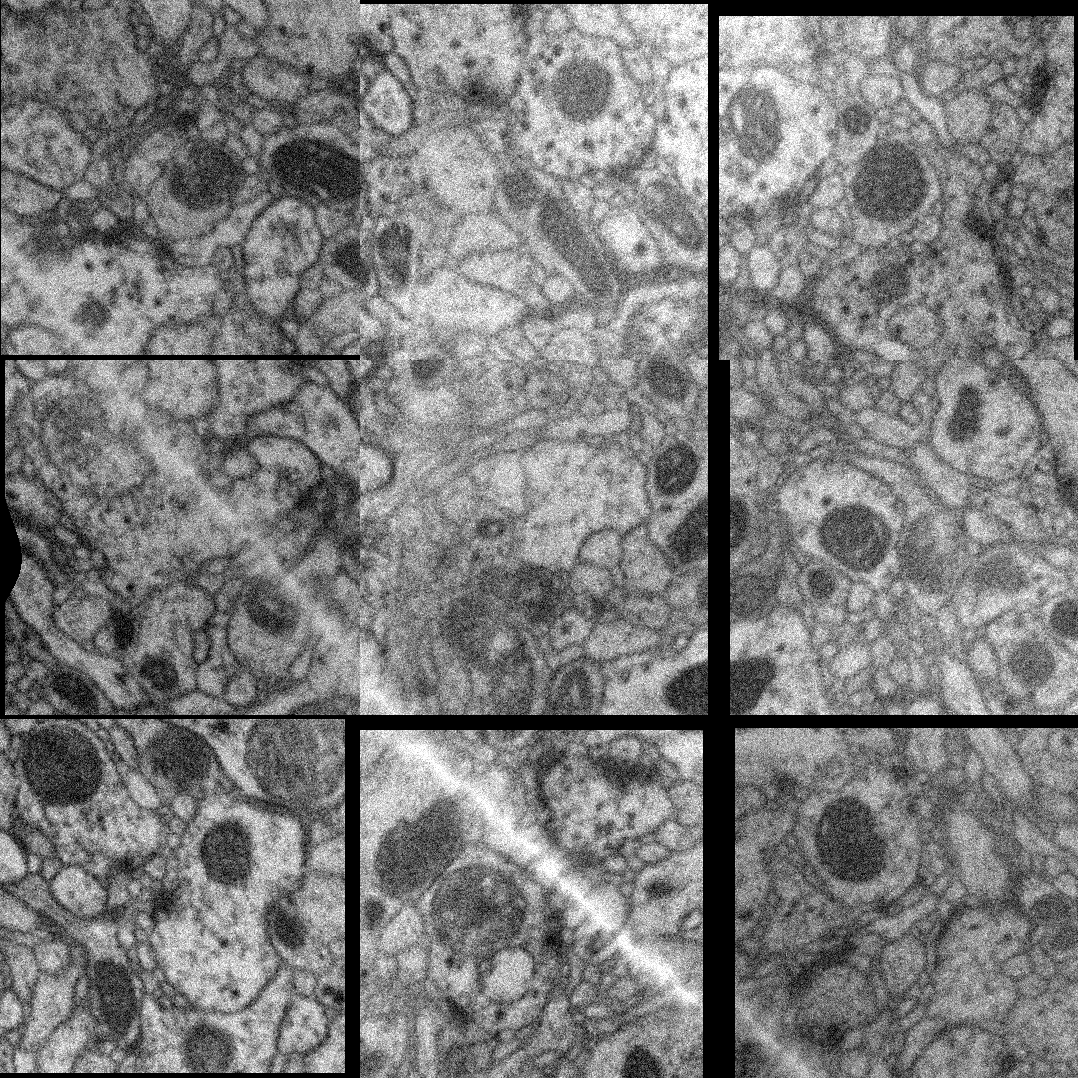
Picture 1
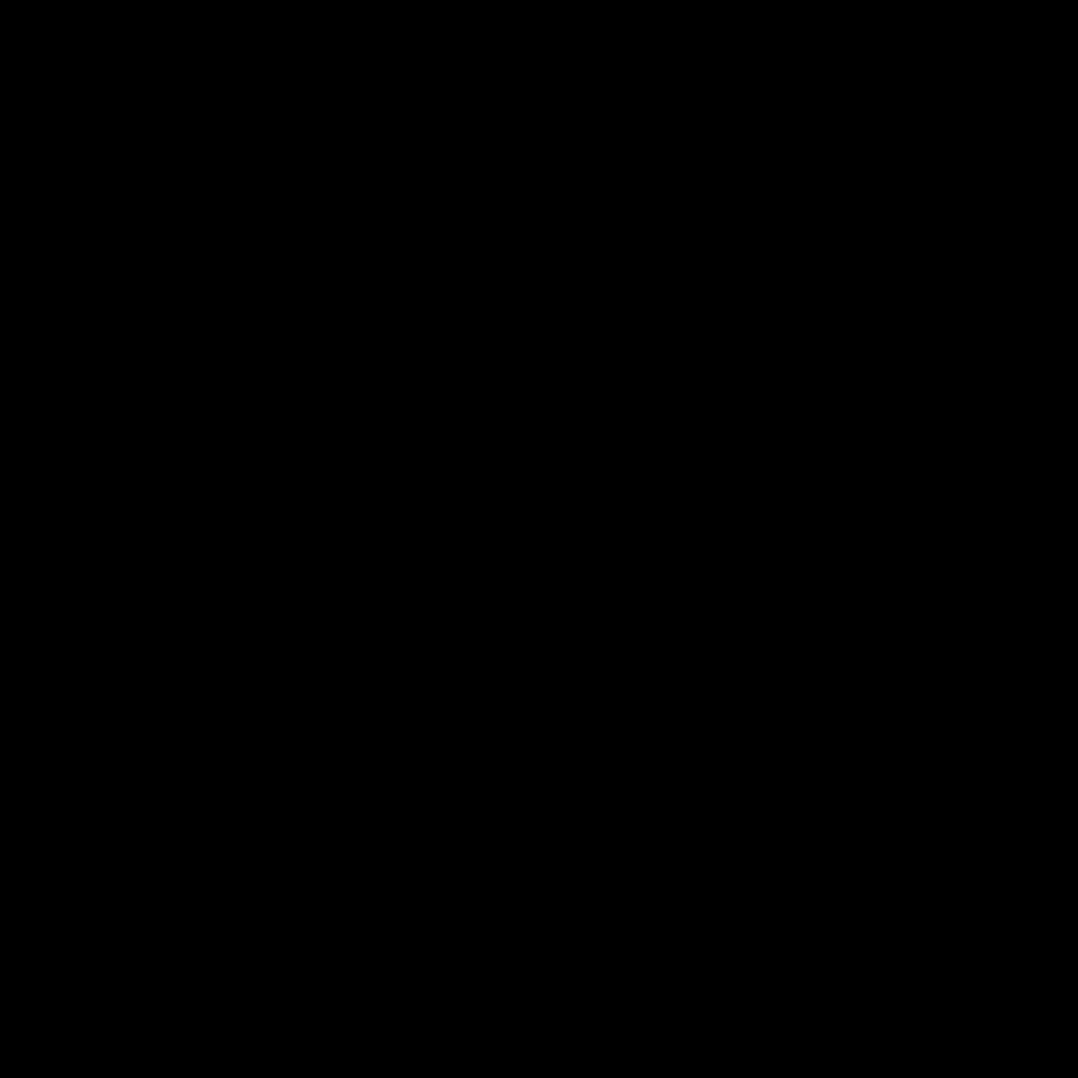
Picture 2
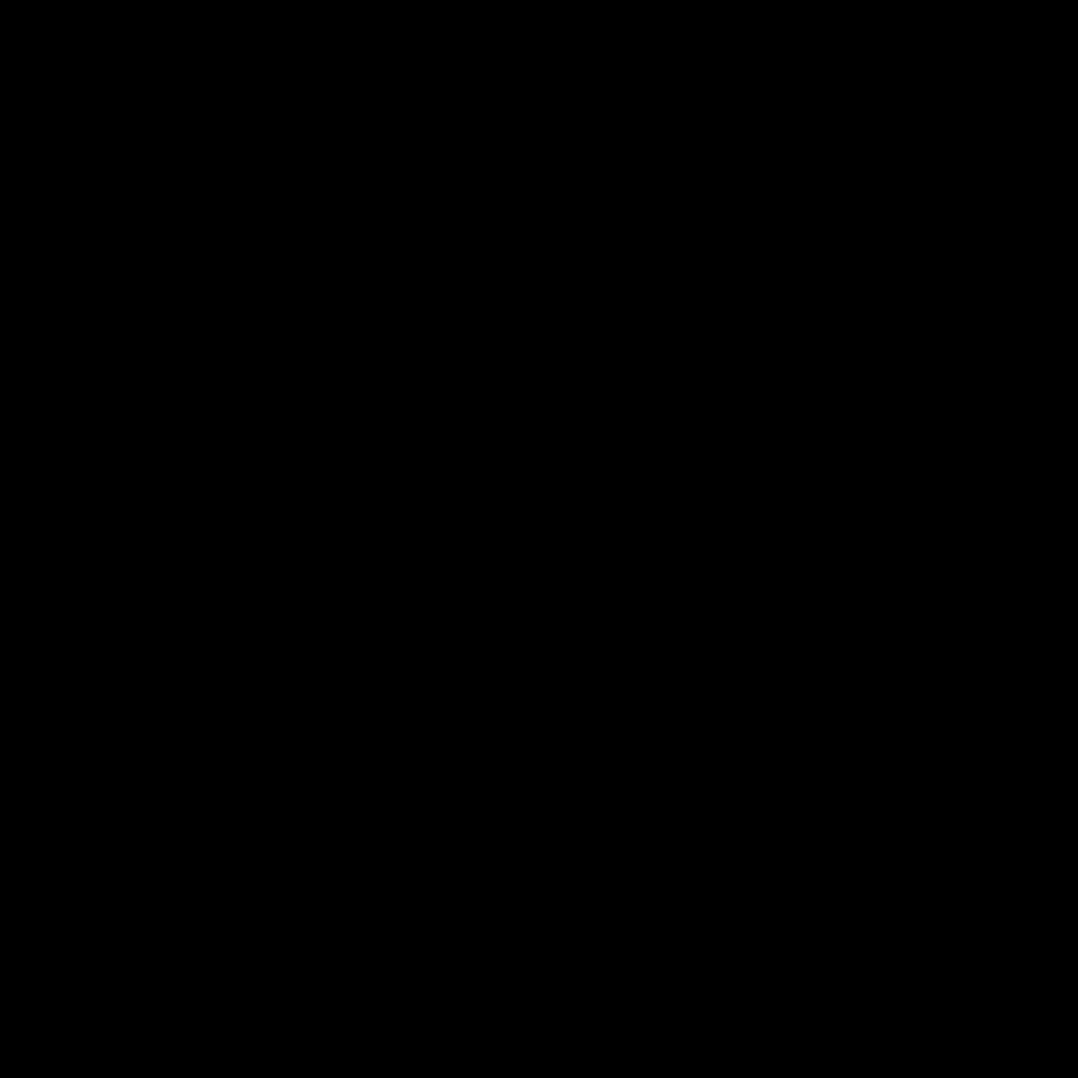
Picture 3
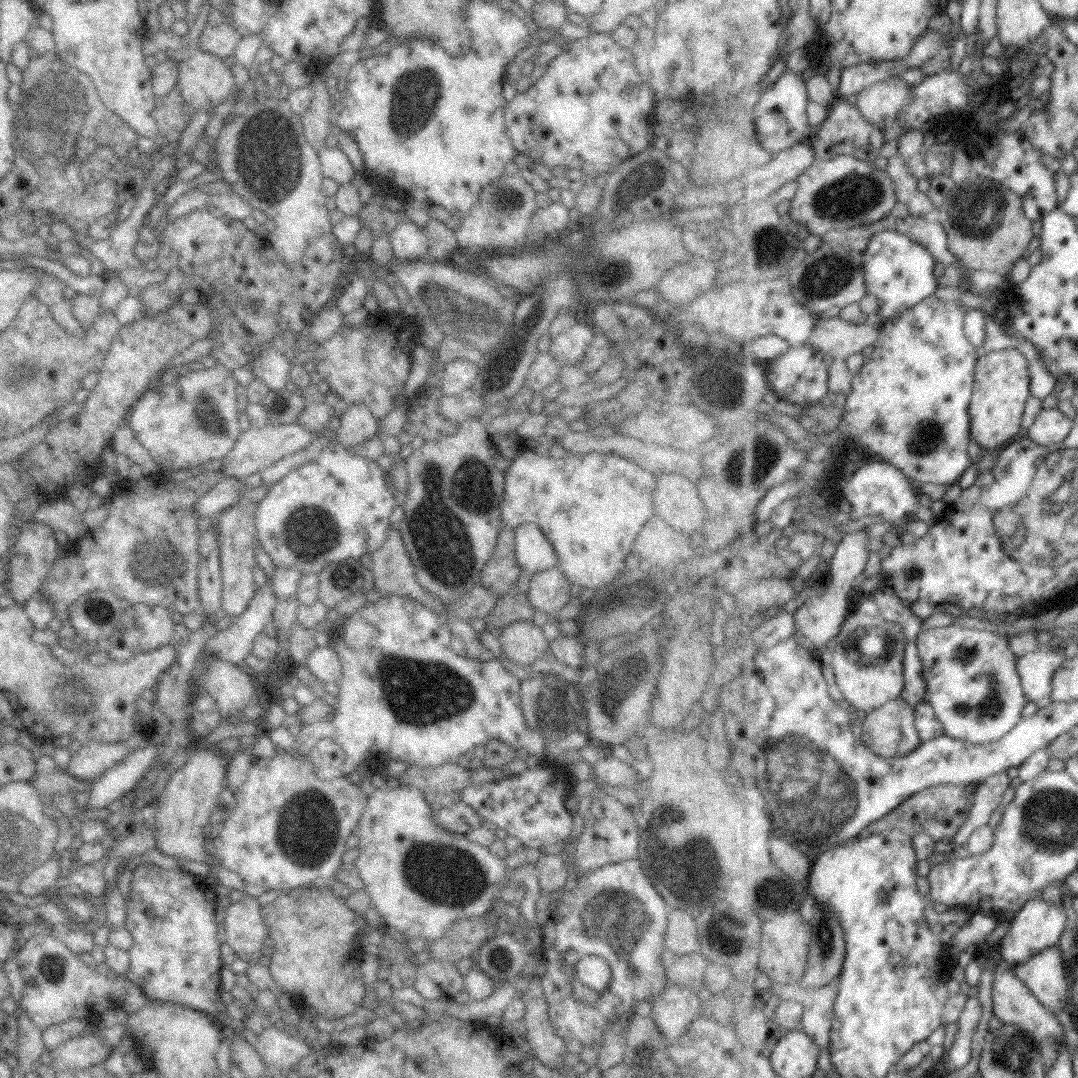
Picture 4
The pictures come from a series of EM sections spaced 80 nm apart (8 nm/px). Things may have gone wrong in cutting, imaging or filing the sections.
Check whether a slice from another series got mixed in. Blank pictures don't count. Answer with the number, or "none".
none

